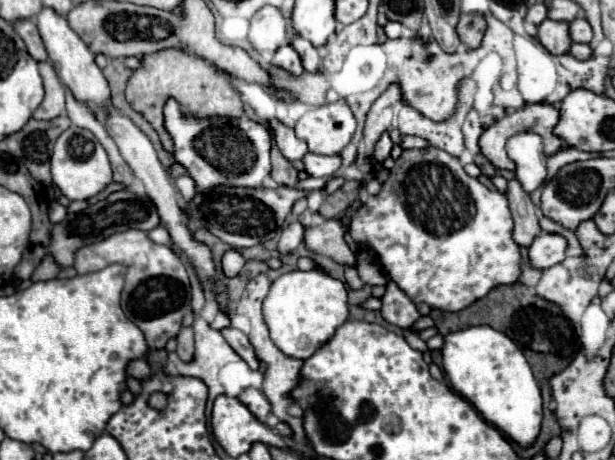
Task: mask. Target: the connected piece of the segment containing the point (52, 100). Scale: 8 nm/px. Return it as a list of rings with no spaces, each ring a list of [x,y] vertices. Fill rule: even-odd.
[[[40,62],[40,76],[44,80],[44,100],[32,114],[36,120],[54,120],[64,114],[64,94],[66,88],[60,84],[58,74],[50,62]]]

